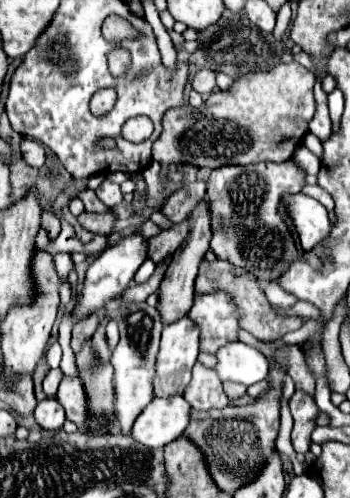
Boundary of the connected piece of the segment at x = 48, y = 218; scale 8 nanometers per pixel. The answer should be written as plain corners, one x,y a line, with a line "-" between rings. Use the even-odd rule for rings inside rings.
48,211
42,213
42,227
48,231
50,239
56,239
58,233
60,233
60,221
54,213
48,213

